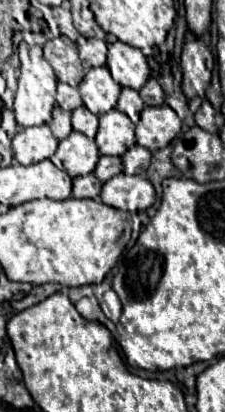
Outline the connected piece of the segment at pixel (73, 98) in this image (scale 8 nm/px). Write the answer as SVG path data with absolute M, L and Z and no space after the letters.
M58 83L56 101L58 101L58 105L60 105L64 111L74 111L76 107L82 105L82 97L80 97L78 89L76 89L76 87L70 87L70 85L66 85L66 83Z

